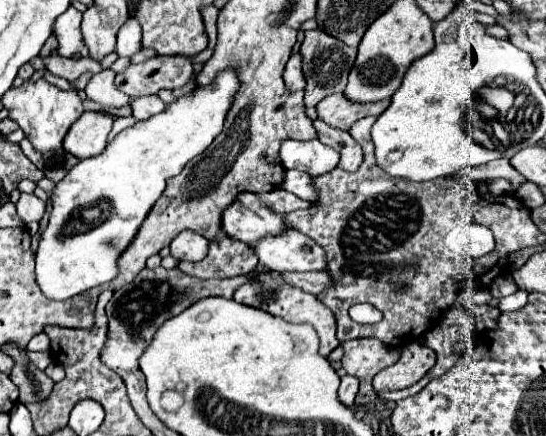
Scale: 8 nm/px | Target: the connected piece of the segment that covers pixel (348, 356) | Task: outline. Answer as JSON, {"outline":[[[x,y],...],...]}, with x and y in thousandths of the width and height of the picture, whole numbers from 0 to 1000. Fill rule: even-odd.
{"outline":[[[685,773],[630,782],[630,787],[623,787],[623,796],[630,800],[626,842],[634,846],[637,860],[656,865],[656,874],[659,874],[652,929],[681,924],[689,915],[689,901],[681,892],[681,865],[696,846],[722,837],[733,819],[733,805],[703,791],[700,782],[692,782]],[[681,901],[685,901],[685,911],[681,911]]]}

